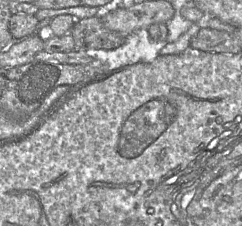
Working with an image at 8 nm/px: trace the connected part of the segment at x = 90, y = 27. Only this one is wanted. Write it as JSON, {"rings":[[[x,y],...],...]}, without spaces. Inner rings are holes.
{"rings":[[[97,16],[79,20],[70,33],[76,50],[111,50],[121,46],[126,39],[123,35],[108,29]]]}

